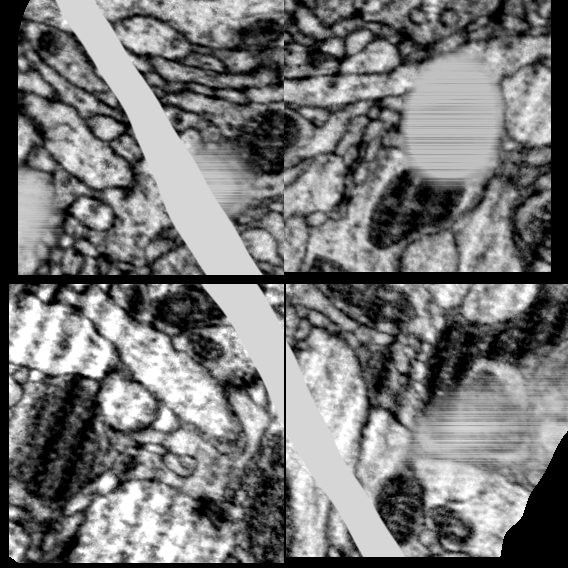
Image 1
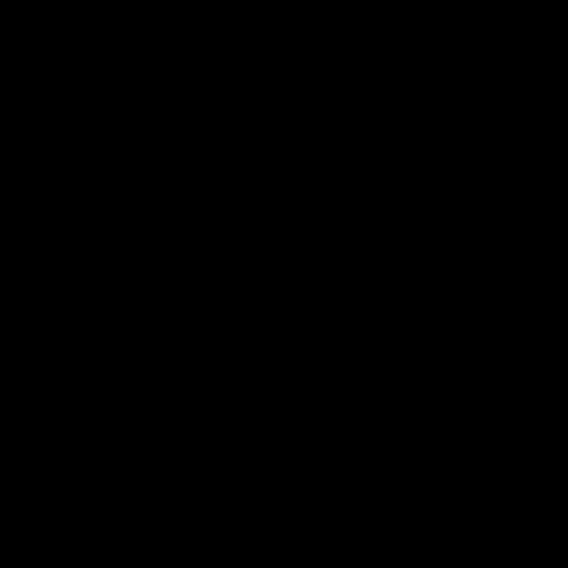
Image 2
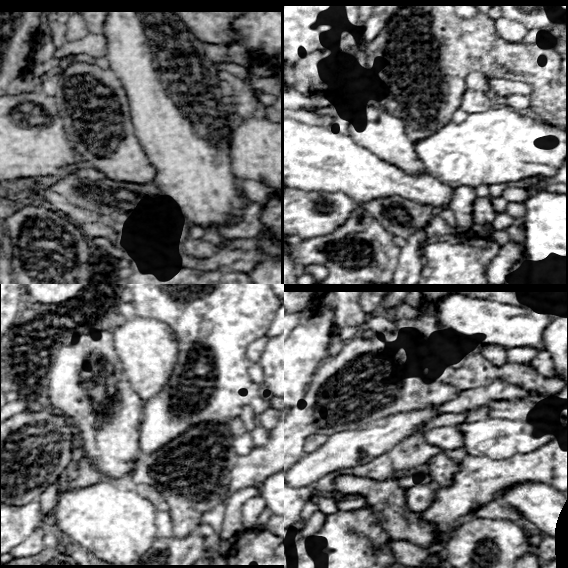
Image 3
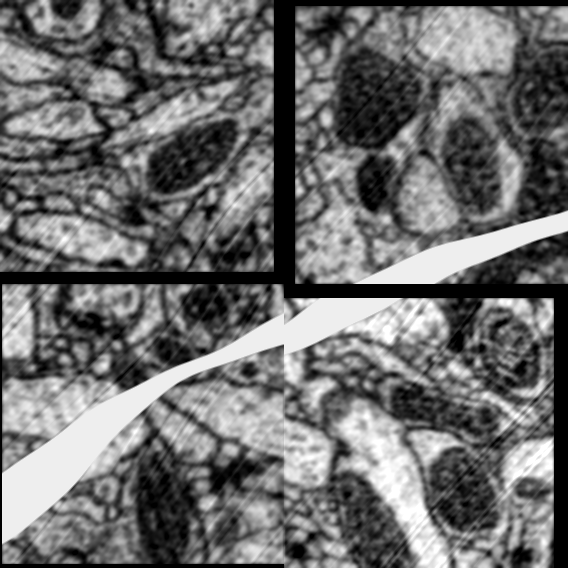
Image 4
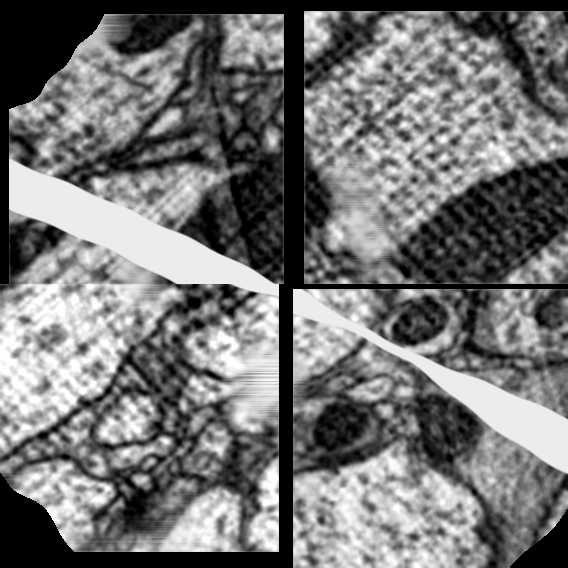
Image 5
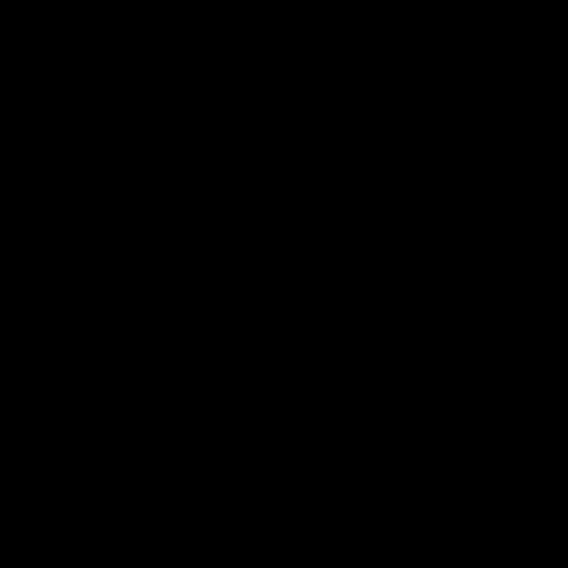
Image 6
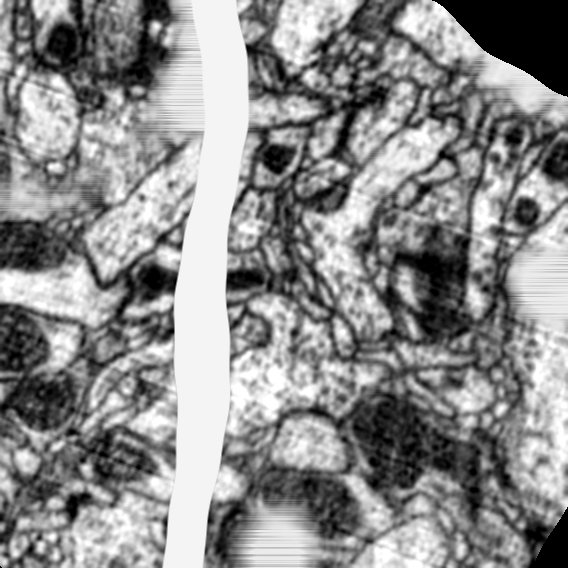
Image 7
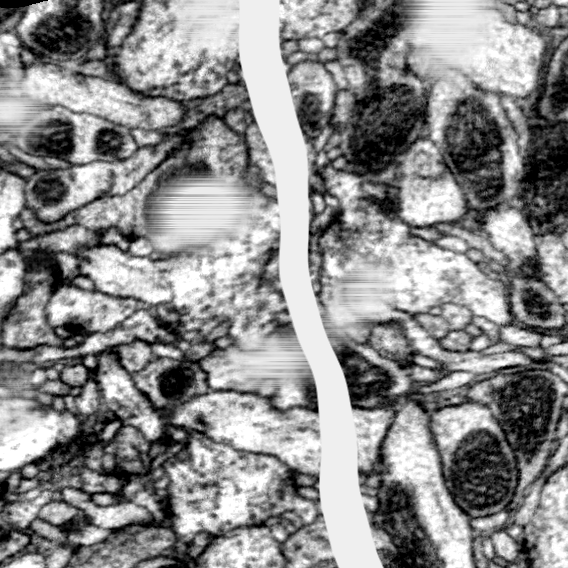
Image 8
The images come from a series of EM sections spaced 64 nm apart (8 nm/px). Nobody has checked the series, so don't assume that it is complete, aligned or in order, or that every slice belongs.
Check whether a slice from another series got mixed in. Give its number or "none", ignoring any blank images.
5

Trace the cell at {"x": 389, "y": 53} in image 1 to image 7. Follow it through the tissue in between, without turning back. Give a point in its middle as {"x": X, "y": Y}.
{"x": 468, "y": 389}

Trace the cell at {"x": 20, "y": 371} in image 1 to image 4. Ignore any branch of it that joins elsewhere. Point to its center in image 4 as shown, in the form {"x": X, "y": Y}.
{"x": 108, "y": 490}

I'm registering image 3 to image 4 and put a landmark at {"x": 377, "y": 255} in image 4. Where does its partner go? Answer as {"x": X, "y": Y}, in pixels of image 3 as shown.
{"x": 193, "y": 299}

